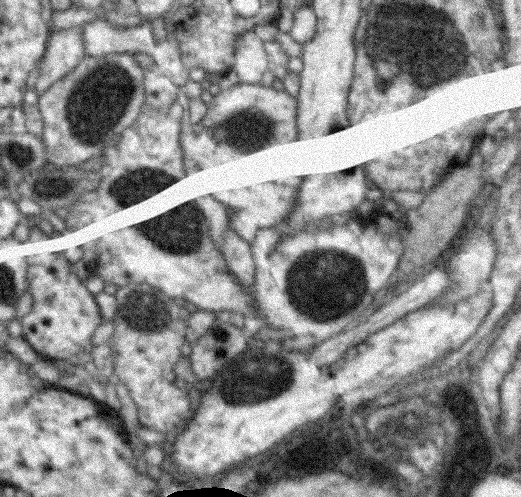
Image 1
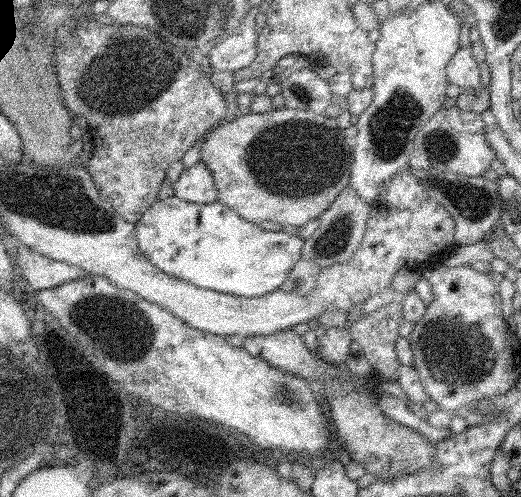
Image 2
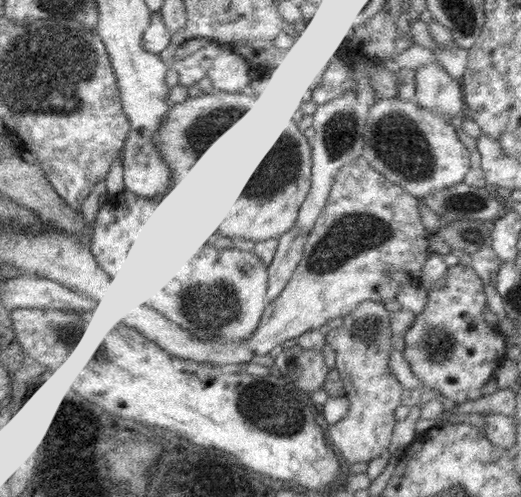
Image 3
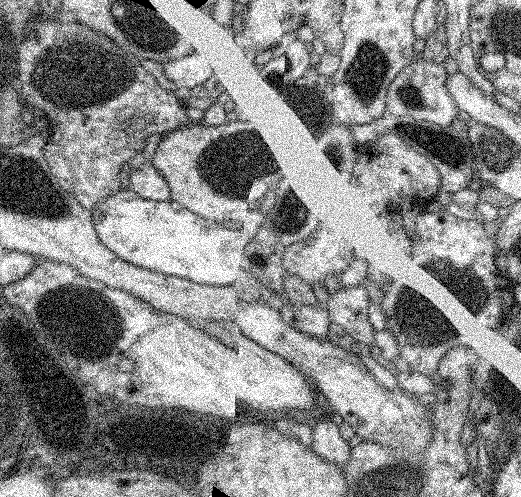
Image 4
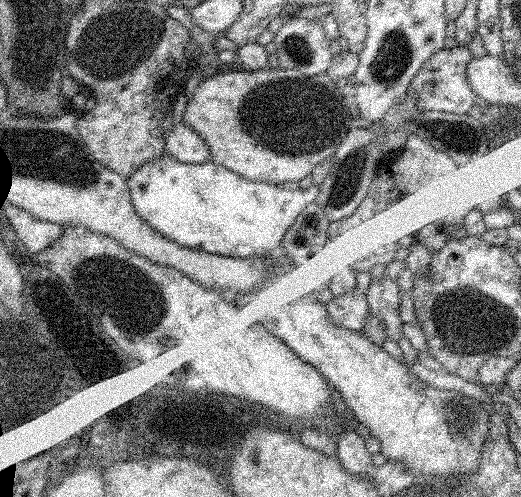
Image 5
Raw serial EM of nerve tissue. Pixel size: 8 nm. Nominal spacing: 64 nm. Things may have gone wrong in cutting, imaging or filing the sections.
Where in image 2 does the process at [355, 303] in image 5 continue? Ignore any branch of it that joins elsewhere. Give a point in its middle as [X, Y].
[334, 344]

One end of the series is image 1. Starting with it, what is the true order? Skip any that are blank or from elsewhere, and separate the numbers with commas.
1, 3, 2, 4, 5

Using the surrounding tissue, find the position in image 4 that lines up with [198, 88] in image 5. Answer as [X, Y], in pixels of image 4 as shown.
[160, 137]

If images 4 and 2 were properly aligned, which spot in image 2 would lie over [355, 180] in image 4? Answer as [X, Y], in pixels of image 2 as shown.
[368, 240]

